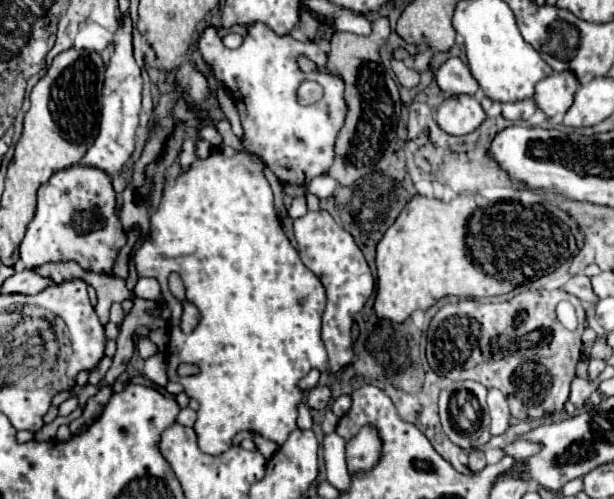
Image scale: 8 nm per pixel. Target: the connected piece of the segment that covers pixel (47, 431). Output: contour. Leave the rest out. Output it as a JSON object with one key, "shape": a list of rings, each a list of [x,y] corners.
{"shape":[[[78,406],[78,408],[72,412],[70,415],[58,416],[53,422],[49,424],[44,424],[44,426],[37,432],[37,441],[50,441],[55,438],[57,429],[65,424],[68,425],[71,421],[79,418],[82,415],[83,409]]]}

